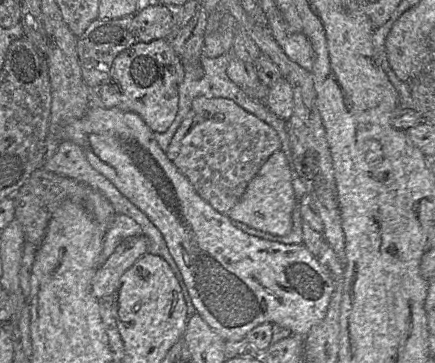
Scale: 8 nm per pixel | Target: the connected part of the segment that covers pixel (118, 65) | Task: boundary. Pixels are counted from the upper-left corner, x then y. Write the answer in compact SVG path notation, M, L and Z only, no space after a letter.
M167 39L136 41L114 58L108 77L108 83L93 88L98 89L99 100L94 105L134 112L153 133L172 121L177 110L178 89L184 78L184 68Z

